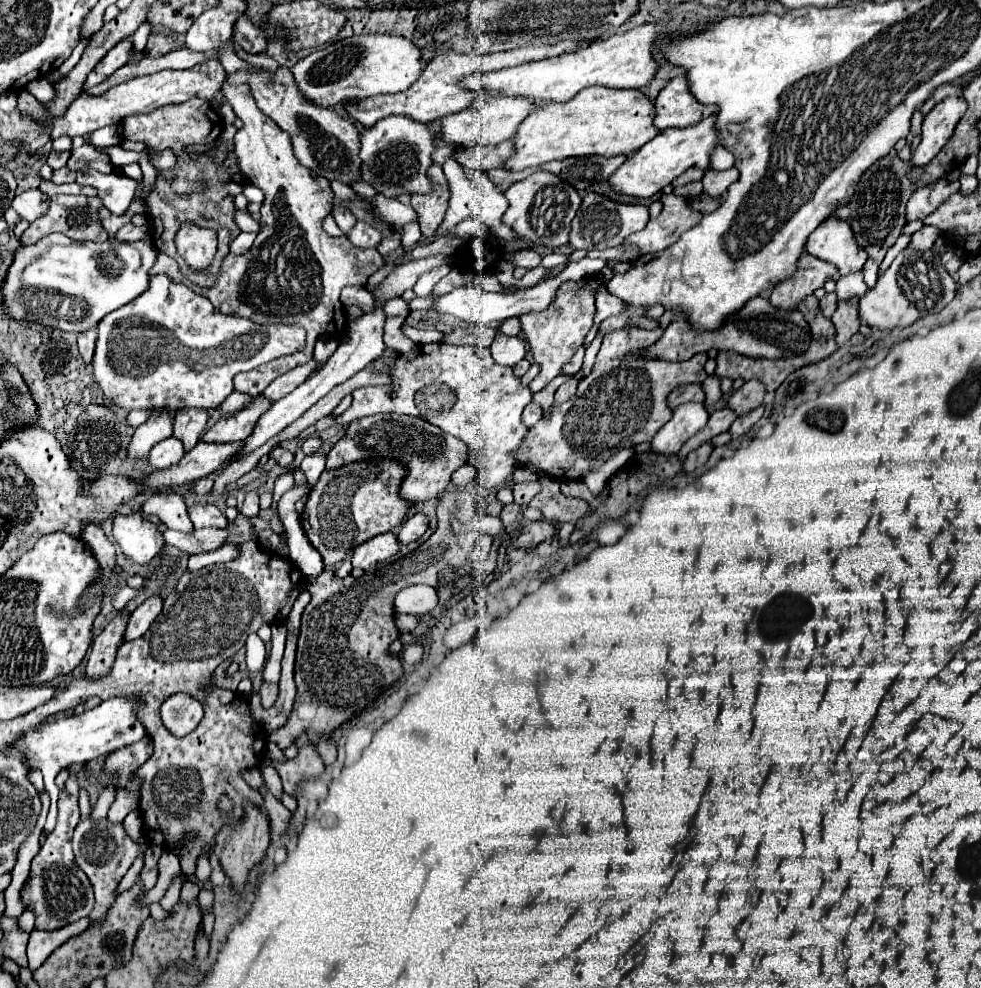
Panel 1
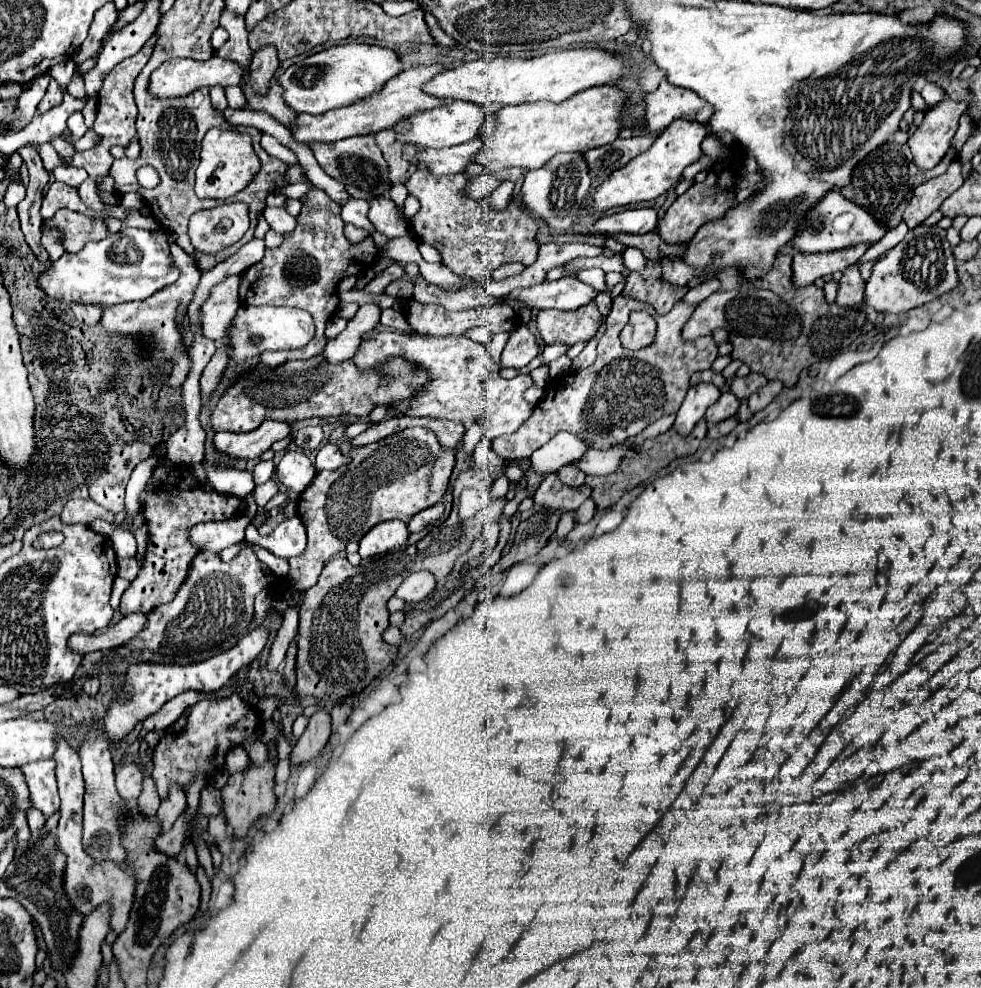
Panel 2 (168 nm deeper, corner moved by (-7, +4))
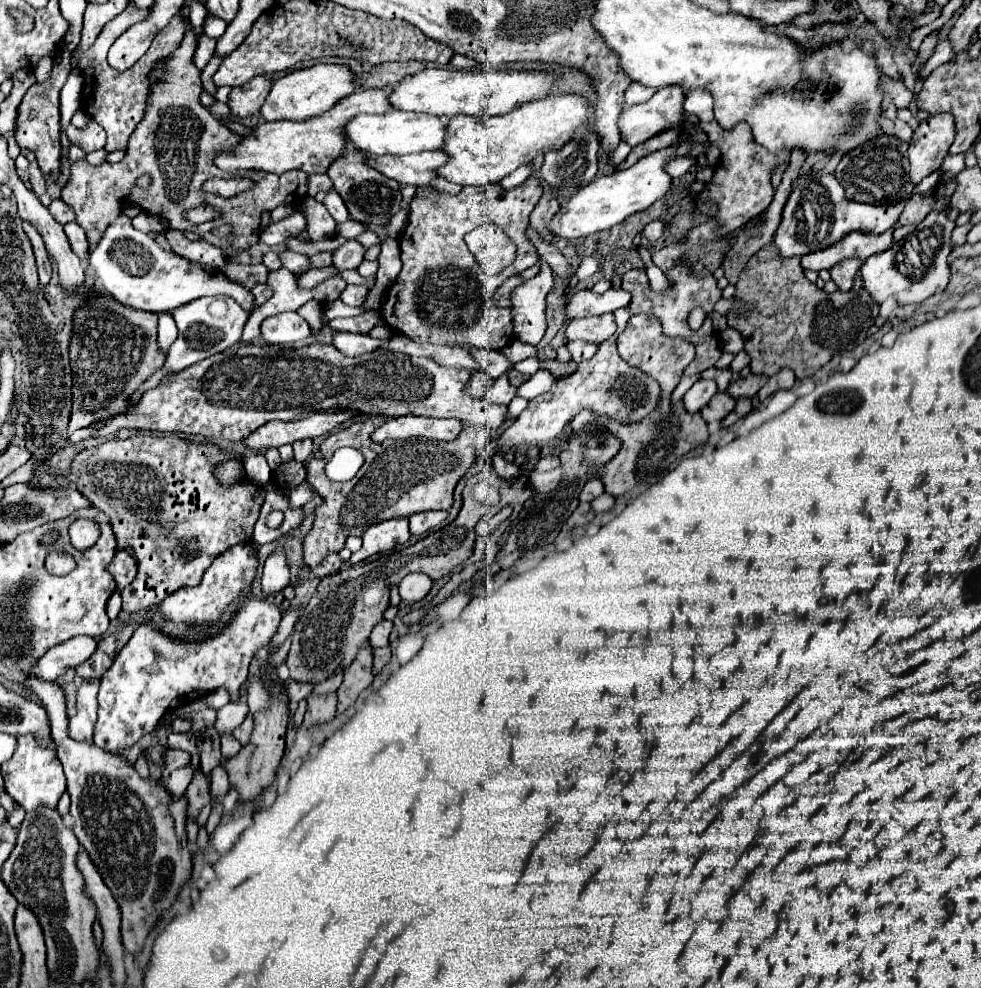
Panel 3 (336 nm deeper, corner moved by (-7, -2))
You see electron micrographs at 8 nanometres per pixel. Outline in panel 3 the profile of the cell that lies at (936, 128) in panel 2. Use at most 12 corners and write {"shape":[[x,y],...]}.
{"shape":[[949,113],[919,123],[909,143],[915,185],[941,167],[953,139]]}

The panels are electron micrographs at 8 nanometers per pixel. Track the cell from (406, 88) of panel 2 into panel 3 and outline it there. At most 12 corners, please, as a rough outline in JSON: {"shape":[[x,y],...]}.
{"shape":[[367,89],[313,119],[259,123],[213,163],[325,174],[345,149],[345,123],[387,113]]}

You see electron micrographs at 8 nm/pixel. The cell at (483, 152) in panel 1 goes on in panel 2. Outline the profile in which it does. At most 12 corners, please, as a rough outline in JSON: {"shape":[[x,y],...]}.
{"shape":[[473,139],[447,149],[425,149],[419,165],[435,175],[463,173],[485,147]]}

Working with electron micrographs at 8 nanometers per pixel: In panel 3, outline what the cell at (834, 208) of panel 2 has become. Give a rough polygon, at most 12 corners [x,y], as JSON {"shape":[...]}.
{"shape":[[805,171],[773,243],[781,257],[825,249],[851,231],[883,233],[925,177],[891,207],[853,203],[833,173]]}

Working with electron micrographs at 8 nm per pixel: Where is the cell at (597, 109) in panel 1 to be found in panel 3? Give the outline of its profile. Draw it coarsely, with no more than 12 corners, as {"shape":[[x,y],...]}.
{"shape":[[549,95],[447,121],[457,185],[493,185],[589,125],[589,101]]}

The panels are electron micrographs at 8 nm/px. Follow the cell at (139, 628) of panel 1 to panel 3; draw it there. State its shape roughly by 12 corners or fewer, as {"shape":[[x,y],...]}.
{"shape":[[73,637],[51,647],[33,677],[55,681],[91,657],[97,641]]}

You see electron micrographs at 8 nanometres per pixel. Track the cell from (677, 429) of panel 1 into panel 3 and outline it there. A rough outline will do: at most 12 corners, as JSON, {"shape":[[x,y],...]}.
{"shape":[[699,381],[683,397],[689,413],[699,411],[717,393],[717,383]]}

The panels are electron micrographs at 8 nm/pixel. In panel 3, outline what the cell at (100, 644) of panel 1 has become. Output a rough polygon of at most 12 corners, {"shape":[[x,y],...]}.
{"shape":[[173,435],[107,441],[67,473],[137,557],[125,613],[253,543],[241,457]]}

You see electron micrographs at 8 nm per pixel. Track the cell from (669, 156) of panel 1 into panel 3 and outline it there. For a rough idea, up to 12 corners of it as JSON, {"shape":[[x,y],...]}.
{"shape":[[673,145],[581,187],[547,229],[579,239],[661,199]]}

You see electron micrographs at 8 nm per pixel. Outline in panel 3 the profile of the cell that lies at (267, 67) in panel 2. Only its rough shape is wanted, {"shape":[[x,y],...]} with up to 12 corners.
{"shape":[[263,75],[231,89],[231,117],[255,115],[271,81]]}

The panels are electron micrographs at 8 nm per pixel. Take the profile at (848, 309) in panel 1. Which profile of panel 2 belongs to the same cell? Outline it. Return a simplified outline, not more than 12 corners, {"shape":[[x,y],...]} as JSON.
{"shape":[[851,265],[839,281],[837,305],[861,309],[865,281]]}

